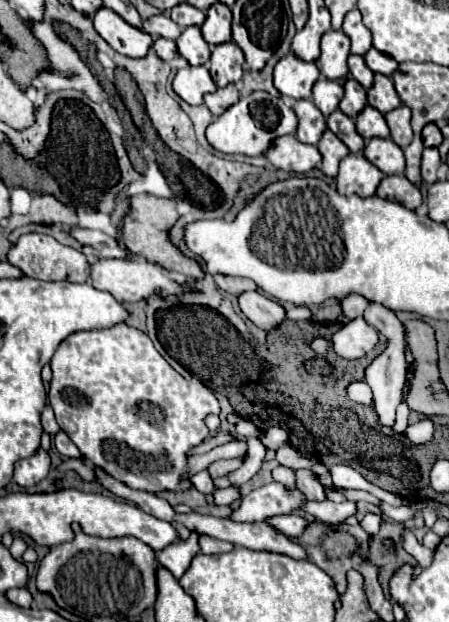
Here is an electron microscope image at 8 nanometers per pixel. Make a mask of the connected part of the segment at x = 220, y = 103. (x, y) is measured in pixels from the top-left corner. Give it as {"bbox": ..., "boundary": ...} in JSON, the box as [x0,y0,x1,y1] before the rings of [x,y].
{"bbox":[204,83,238,117],"boundary":[[[230,83],[228,87],[222,87],[222,89],[218,89],[218,91],[214,91],[214,93],[208,93],[208,95],[204,95],[204,103],[206,103],[206,107],[218,117],[224,109],[228,109],[230,105],[234,105],[238,101],[238,89]]]}

